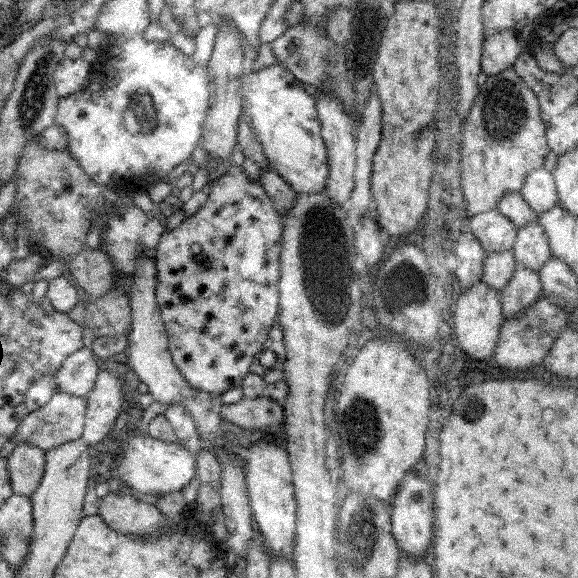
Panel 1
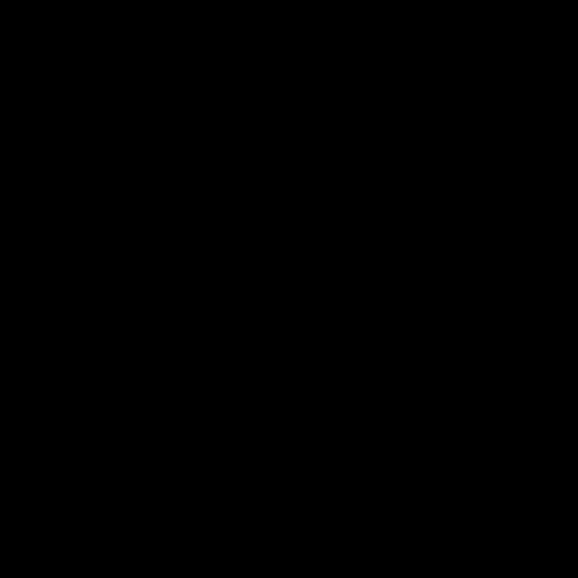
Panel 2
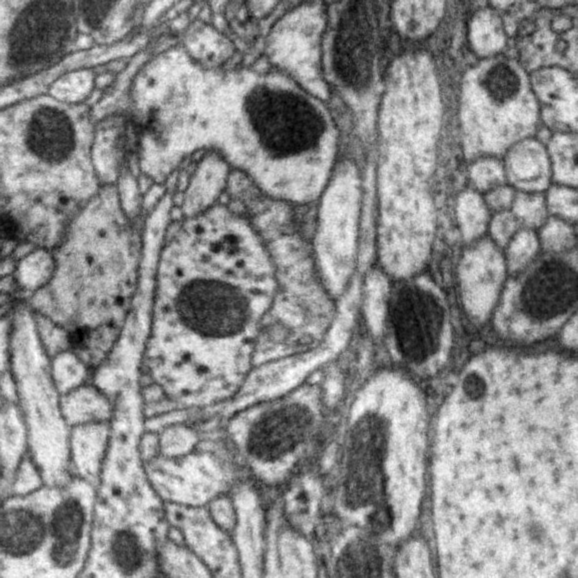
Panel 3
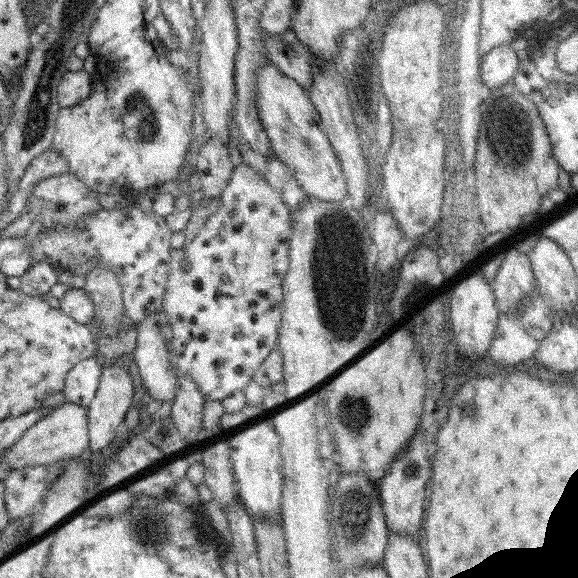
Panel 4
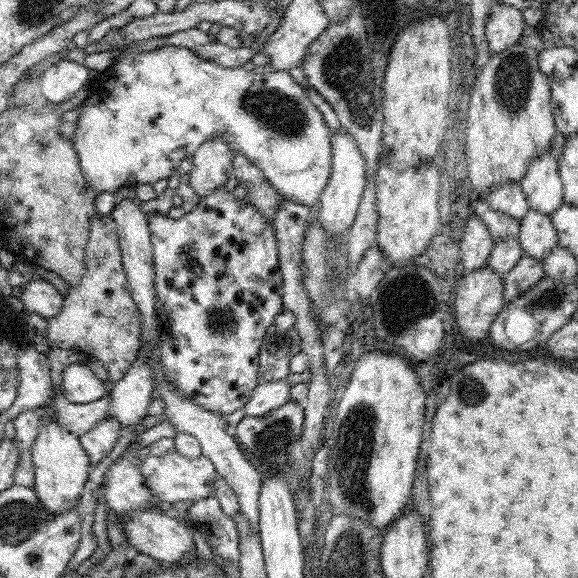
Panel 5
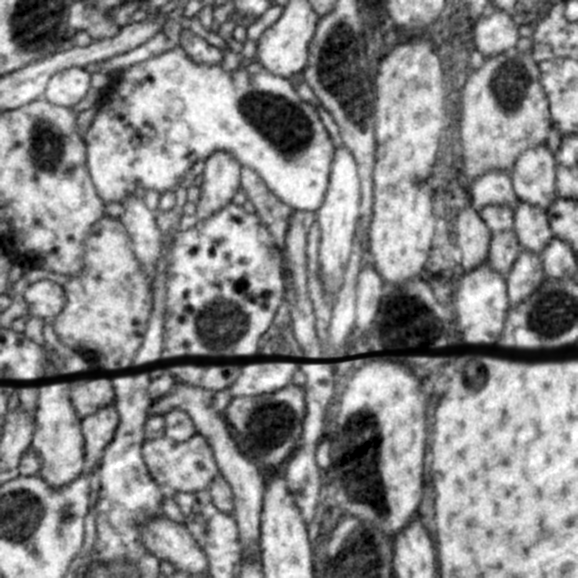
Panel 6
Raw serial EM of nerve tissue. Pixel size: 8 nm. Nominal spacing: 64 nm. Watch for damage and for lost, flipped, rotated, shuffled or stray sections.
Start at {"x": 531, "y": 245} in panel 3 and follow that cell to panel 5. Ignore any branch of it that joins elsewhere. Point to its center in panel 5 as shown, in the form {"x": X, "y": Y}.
{"x": 527, "y": 273}

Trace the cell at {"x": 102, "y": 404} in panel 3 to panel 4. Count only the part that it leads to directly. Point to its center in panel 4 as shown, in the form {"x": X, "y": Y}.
{"x": 66, "y": 435}

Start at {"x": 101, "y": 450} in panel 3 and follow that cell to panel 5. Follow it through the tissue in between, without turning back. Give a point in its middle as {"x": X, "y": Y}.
{"x": 100, "y": 441}

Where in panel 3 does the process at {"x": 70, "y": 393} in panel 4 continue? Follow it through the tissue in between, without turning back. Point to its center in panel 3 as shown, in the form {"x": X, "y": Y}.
{"x": 68, "y": 372}

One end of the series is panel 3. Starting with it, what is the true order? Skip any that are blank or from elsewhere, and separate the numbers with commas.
3, 6, 5, 1, 4

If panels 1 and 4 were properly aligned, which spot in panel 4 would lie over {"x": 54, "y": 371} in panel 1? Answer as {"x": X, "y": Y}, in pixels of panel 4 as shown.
{"x": 65, "y": 376}

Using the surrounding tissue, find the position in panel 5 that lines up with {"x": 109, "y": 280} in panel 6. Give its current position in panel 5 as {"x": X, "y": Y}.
{"x": 102, "y": 277}

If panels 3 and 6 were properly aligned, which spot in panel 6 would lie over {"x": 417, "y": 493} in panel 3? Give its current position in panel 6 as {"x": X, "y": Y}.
{"x": 417, "y": 494}

